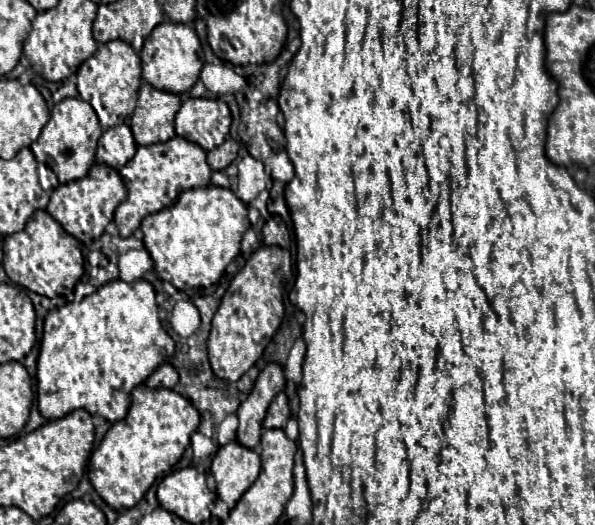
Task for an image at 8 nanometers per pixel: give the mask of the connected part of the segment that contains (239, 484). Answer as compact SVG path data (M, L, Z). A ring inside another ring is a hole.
M236 441L220 447L212 459L212 475L218 497L232 509L244 491L256 481L260 473L260 457L256 451L242 447Z

